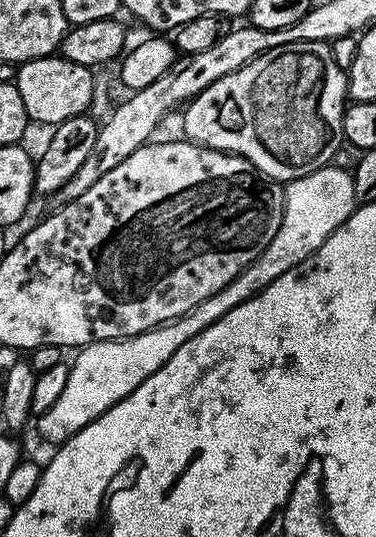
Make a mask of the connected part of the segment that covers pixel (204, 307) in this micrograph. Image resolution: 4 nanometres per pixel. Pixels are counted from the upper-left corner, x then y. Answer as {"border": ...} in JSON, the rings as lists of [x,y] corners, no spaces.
{"border":[[[332,166],[317,170],[313,174],[305,174],[301,178],[290,181],[283,193],[283,221],[281,230],[265,246],[263,253],[247,267],[241,275],[233,278],[225,290],[217,290],[213,298],[205,298],[189,314],[185,314],[179,320],[170,320],[168,324],[159,324],[148,332],[142,332],[136,336],[130,336],[124,340],[102,340],[92,344],[84,344],[82,348],[74,353],[75,361],[70,361],[67,377],[65,378],[65,390],[57,397],[57,402],[49,406],[47,412],[38,413],[35,428],[43,440],[48,440],[51,446],[63,444],[77,430],[89,426],[105,410],[109,410],[121,398],[128,396],[149,374],[161,370],[189,338],[197,338],[201,330],[213,326],[217,318],[225,318],[233,306],[241,306],[251,296],[257,295],[269,282],[281,278],[293,266],[297,266],[309,254],[316,252],[333,234],[333,230],[341,227],[357,207],[355,198],[355,178],[350,171]]]}

